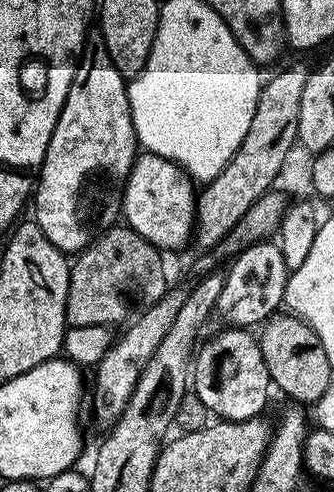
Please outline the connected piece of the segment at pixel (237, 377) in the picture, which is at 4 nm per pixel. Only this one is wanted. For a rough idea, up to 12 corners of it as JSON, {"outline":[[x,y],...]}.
{"outline":[[223,329],[193,359],[193,395],[236,423],[273,391],[258,338]]}

